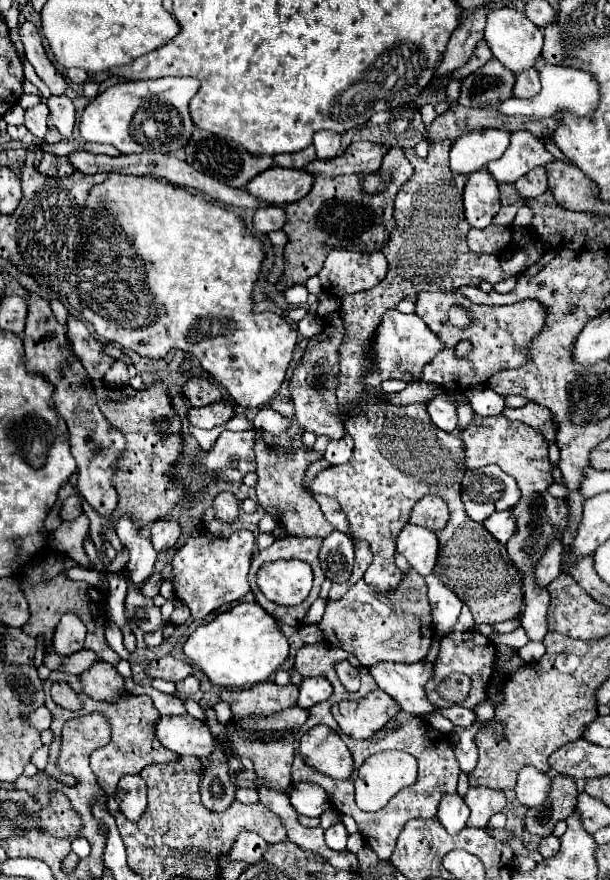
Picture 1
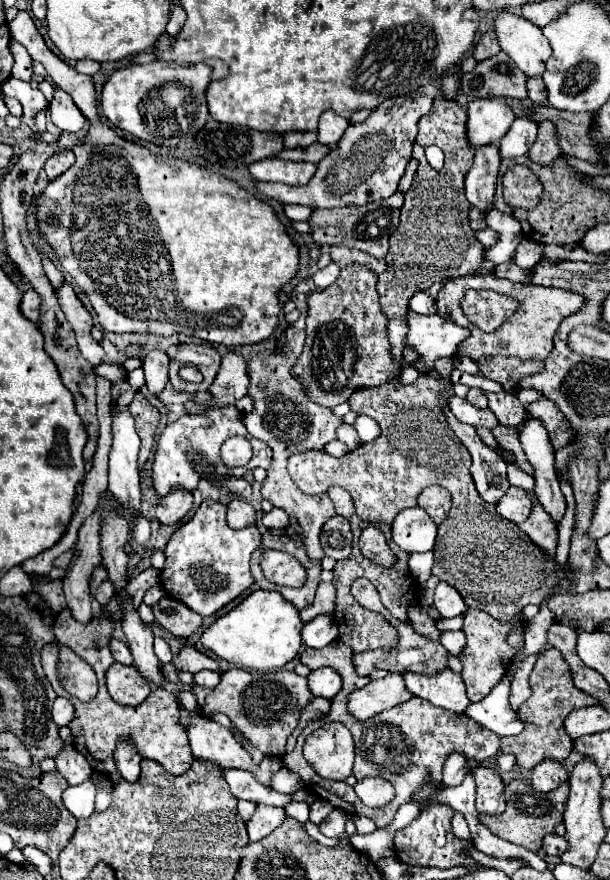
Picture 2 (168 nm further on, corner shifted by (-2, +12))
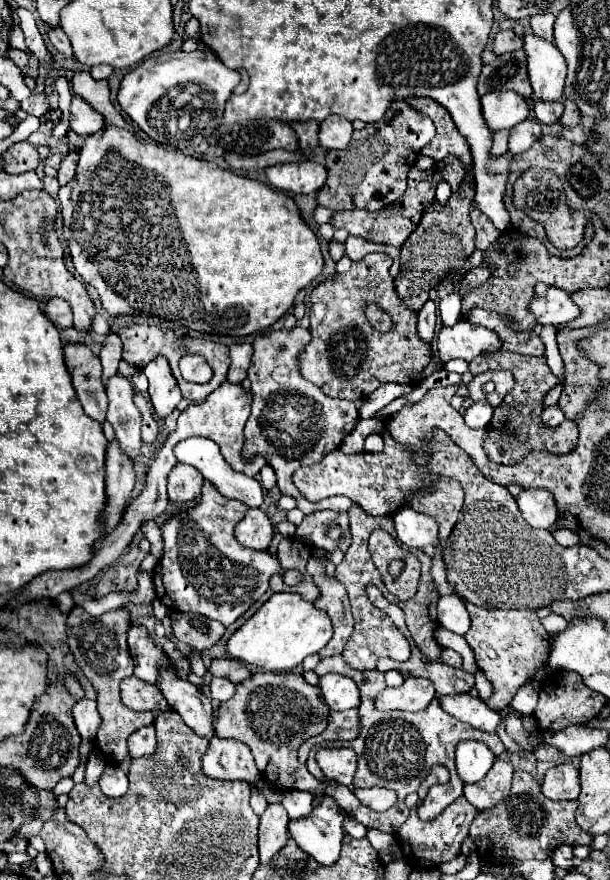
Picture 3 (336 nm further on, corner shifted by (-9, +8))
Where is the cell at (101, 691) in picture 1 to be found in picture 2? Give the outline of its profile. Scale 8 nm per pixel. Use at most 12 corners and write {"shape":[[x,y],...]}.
{"shape":[[114,662],[106,672],[110,696],[138,706],[150,684],[134,668]]}

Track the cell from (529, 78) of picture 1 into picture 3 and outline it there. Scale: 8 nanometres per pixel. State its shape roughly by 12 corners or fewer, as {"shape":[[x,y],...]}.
{"shape":[[563,102],[539,104],[533,112],[541,124],[551,126],[563,114]]}

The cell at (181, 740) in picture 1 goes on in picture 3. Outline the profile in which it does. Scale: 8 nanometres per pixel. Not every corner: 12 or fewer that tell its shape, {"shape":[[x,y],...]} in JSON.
{"shape":[[217,736],[203,772],[254,785],[261,778],[247,744]]}

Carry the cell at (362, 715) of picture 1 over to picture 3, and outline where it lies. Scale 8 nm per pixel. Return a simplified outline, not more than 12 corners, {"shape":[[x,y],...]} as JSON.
{"shape":[[407,678],[385,688],[379,710],[419,712],[435,698],[427,678]]}

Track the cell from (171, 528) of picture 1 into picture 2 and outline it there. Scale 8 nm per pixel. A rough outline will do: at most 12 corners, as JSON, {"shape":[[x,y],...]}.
{"shape":[[176,490],[160,500],[156,518],[172,526],[192,508],[192,494]]}

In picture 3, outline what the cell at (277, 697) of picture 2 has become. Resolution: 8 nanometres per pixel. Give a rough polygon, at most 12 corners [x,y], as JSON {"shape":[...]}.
{"shape":[[297,672],[237,684],[215,734],[245,742],[267,784],[325,794],[297,760],[329,706]]}

